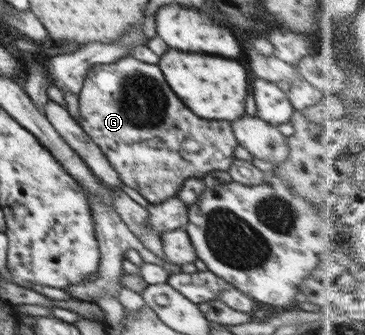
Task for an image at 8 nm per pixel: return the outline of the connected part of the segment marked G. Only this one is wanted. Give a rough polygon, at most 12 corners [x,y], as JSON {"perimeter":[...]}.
{"perimeter":[[96,64],[80,122],[149,204],[230,168],[230,121],[160,68]]}

